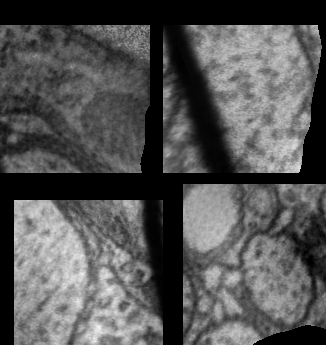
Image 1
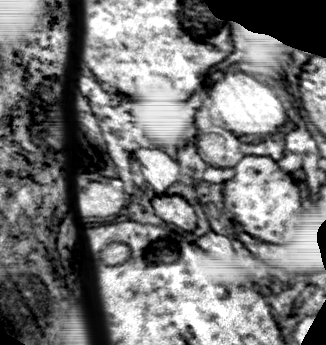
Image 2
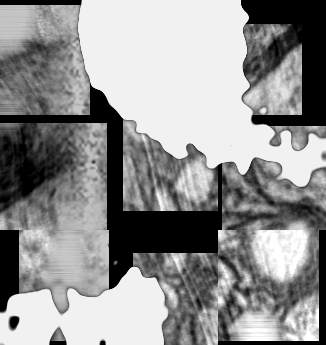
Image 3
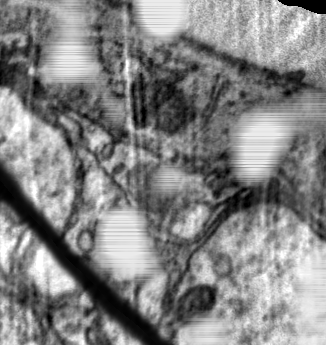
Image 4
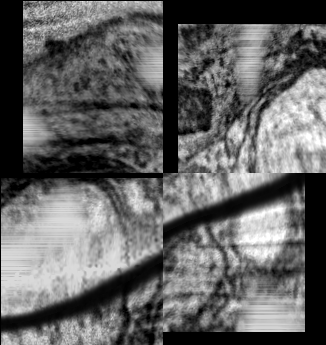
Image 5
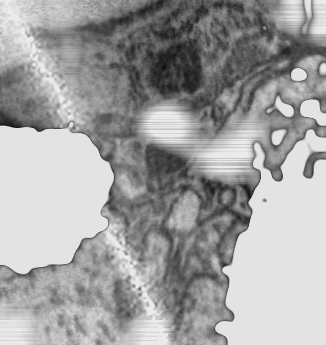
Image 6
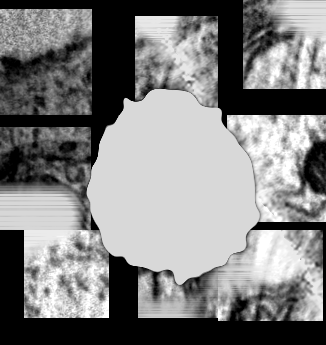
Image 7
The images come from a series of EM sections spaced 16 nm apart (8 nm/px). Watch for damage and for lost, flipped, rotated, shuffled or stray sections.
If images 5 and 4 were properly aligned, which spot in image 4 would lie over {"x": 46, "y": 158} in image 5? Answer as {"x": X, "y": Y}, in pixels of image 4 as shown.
{"x": 295, "y": 183}

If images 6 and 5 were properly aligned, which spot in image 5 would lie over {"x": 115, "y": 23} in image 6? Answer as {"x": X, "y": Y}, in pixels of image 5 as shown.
{"x": 107, "y": 25}

